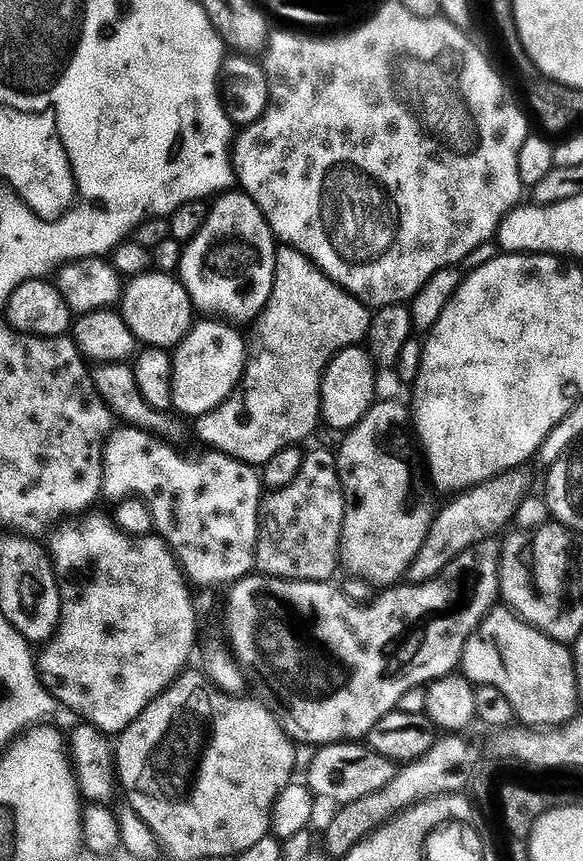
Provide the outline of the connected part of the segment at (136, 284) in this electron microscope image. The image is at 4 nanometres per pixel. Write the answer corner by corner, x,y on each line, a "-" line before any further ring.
149,271
127,281
122,292
122,315
141,345
165,350
181,344
194,323
192,299
175,275

